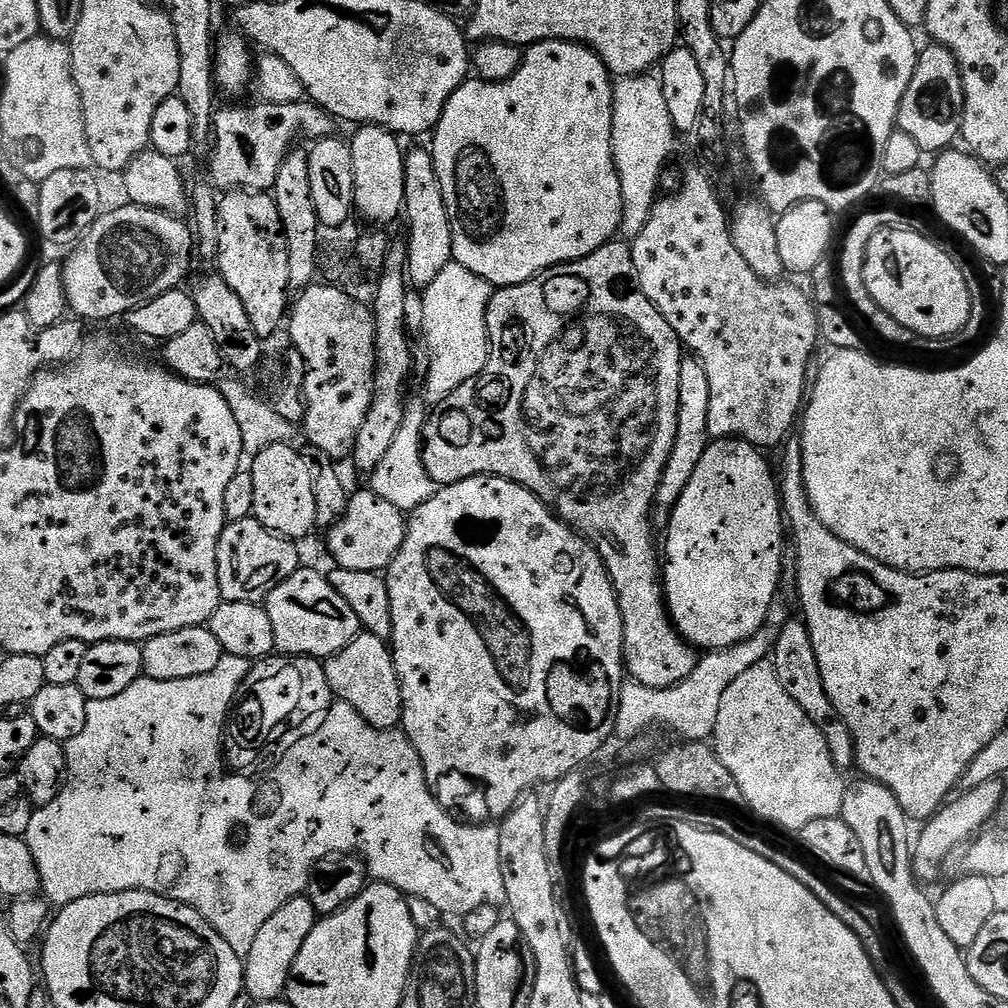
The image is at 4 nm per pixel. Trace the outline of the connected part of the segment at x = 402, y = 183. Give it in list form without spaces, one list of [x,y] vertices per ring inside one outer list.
[[[365,124],[355,129],[356,137],[350,140],[352,165],[354,166],[354,198],[352,203],[357,213],[361,212],[373,225],[388,226],[391,220],[400,220],[406,198],[406,174],[404,173],[405,149],[400,149],[401,141],[397,133],[387,132],[377,124]]]

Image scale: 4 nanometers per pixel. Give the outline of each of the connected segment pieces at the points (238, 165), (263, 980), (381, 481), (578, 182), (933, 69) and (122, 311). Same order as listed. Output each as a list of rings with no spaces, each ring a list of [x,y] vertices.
[[[256,102],[256,105],[254,105],[253,108],[221,107],[214,117],[214,139],[210,145],[212,161],[209,162],[208,168],[210,171],[212,171],[212,177],[210,177],[211,183],[220,190],[240,189],[247,190],[249,192],[263,192],[265,190],[270,190],[276,184],[276,175],[282,166],[282,162],[287,158],[289,152],[293,151],[295,144],[292,143],[294,143],[300,135],[309,136],[309,141],[312,142],[331,137],[333,135],[332,124],[334,125],[334,117],[332,117],[332,115],[330,115],[324,108],[320,108],[317,106],[317,104],[313,104],[311,102],[301,102],[298,104],[266,104],[263,102]]]
[[[307,895],[295,896],[262,926],[262,930],[258,930],[258,938],[254,938],[254,946],[244,960],[244,992],[253,1002],[279,1000],[285,995],[294,958],[298,958],[298,950],[302,950],[302,942],[310,938],[310,930],[314,930],[317,919]]]
[[[423,399],[409,403],[404,409],[404,421],[402,426],[398,426],[398,434],[394,434],[394,443],[390,450],[378,462],[376,469],[370,473],[370,490],[378,498],[386,498],[393,506],[398,506],[398,510],[405,514],[411,514],[422,502],[430,502],[434,494],[438,491],[438,486],[426,474],[426,466],[422,462],[422,450],[424,449],[424,425],[426,423],[426,404]]]
[[[547,40],[546,42],[538,42],[531,45],[523,53],[520,61],[520,69],[514,75],[502,82],[494,82],[491,84],[488,80],[479,78],[469,78],[456,89],[456,93],[449,98],[446,106],[440,115],[440,121],[436,123],[434,131],[431,133],[432,145],[430,151],[434,158],[434,166],[438,170],[438,182],[442,182],[442,198],[446,198],[446,210],[450,214],[450,226],[452,227],[452,237],[454,238],[454,250],[452,258],[455,263],[466,266],[466,270],[470,270],[474,274],[478,274],[478,278],[486,278],[486,282],[490,282],[496,288],[509,288],[515,284],[521,284],[527,280],[534,279],[540,272],[545,272],[547,268],[556,268],[560,264],[573,264],[575,260],[586,258],[590,254],[594,254],[594,250],[598,250],[602,245],[609,243],[619,233],[620,219],[622,218],[622,186],[618,178],[618,170],[614,162],[614,154],[612,153],[612,90],[614,87],[614,77],[608,68],[602,62],[602,58],[598,53],[593,52],[591,48],[587,48],[585,44],[576,44],[573,40]]]
[[[929,43],[929,48],[921,47],[916,58],[914,78],[902,94],[900,109],[896,115],[899,131],[910,134],[918,142],[921,153],[939,154],[951,149],[960,136],[960,127],[964,117],[964,91],[960,67],[954,54],[940,44]]]
[[[125,203],[124,208],[105,211],[94,221],[82,239],[71,249],[68,261],[63,261],[64,289],[73,317],[81,321],[112,320],[115,316],[127,317],[138,306],[166,294],[171,288],[181,287],[189,279],[188,267],[192,264],[194,232],[181,217],[137,204]]]

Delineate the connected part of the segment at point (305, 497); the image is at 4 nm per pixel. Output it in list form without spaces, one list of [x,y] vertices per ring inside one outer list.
[[[291,443],[267,446],[261,453],[253,455],[250,462],[254,482],[254,506],[252,516],[266,530],[278,536],[286,536],[293,542],[300,542],[317,527],[314,510],[313,465],[304,461],[300,452],[295,452]]]

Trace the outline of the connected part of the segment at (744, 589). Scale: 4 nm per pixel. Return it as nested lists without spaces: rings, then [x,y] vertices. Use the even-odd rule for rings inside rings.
[[[712,440],[706,454],[702,454],[702,462],[694,470],[694,478],[690,478],[690,486],[682,490],[682,498],[673,506],[668,520],[668,541],[662,544],[662,587],[664,602],[672,624],[683,640],[688,641],[697,650],[719,650],[733,648],[743,640],[749,640],[753,634],[761,631],[768,620],[768,611],[776,600],[776,591],[780,588],[780,575],[784,572],[784,540],[786,544],[786,517],[782,511],[782,501],[777,477],[772,476],[772,468],[764,461],[765,453],[744,440]]]

